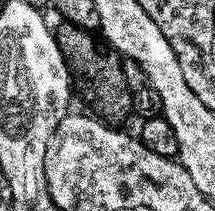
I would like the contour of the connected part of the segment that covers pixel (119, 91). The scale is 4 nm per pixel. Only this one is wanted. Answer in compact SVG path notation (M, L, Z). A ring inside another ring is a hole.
M62 21L59 26L54 29L54 38L67 62L77 72L78 69L82 72L82 81L86 84L90 105L95 109L91 110L107 123L122 123L118 121L124 120L128 115L131 116L134 108L128 83L124 79L122 54L116 49L111 49L105 40L99 39L93 32L74 26L70 21Z

